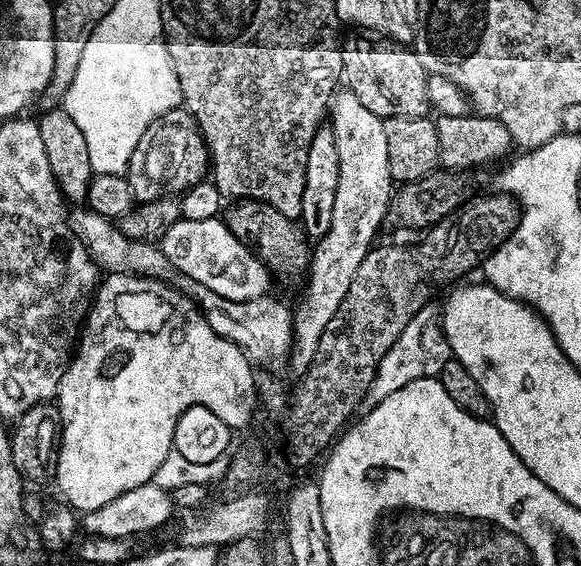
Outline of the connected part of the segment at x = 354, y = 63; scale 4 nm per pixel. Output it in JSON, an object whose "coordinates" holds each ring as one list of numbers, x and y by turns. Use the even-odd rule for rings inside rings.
{"coordinates":[[359,33,356,39,344,38,342,82,369,109,384,120,389,117,424,118,432,110,427,96,428,73,421,65,417,53,410,46,386,37,368,37]]}

